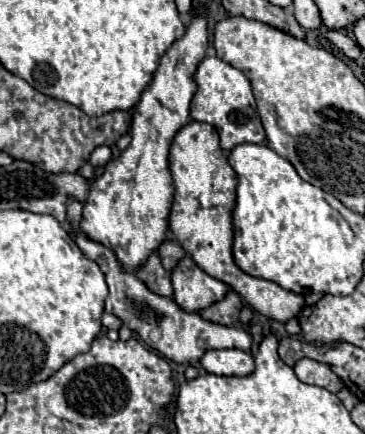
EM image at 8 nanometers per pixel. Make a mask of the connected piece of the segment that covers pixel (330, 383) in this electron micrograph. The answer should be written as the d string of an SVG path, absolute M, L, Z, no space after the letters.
M301 358L295 366L293 366L297 378L305 384L313 384L313 386L321 386L327 388L329 392L337 394L339 390L345 388L345 384L341 382L341 378L331 370L329 364L311 360L311 358Z

